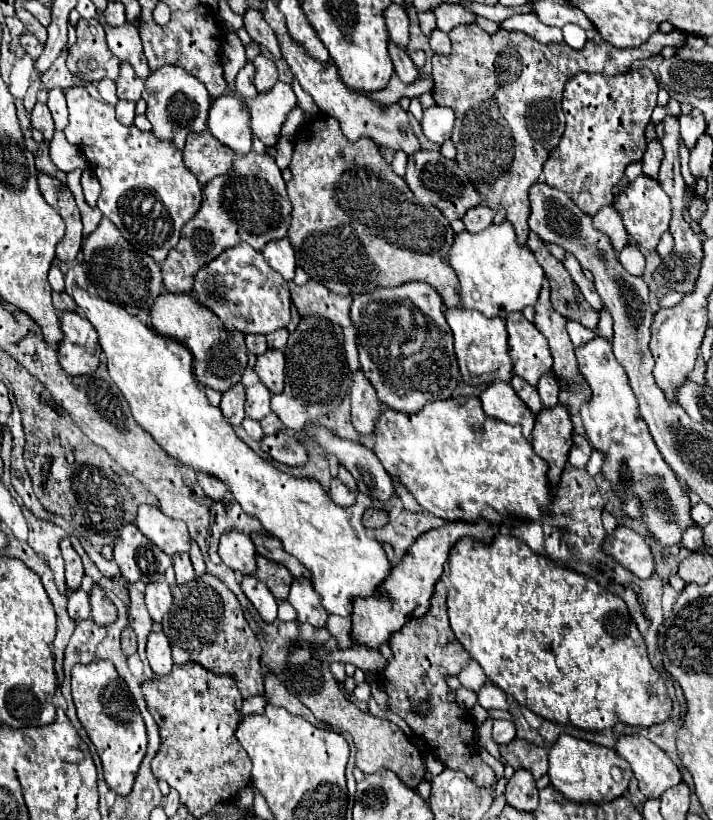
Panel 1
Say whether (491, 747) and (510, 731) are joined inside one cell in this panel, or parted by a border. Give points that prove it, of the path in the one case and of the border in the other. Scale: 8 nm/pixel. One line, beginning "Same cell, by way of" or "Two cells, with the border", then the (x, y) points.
Two cells, with the border (494, 719), (492, 728), (492, 738), (494, 739), (494, 742), (496, 742), (496, 744), (499, 744), (502, 747)

